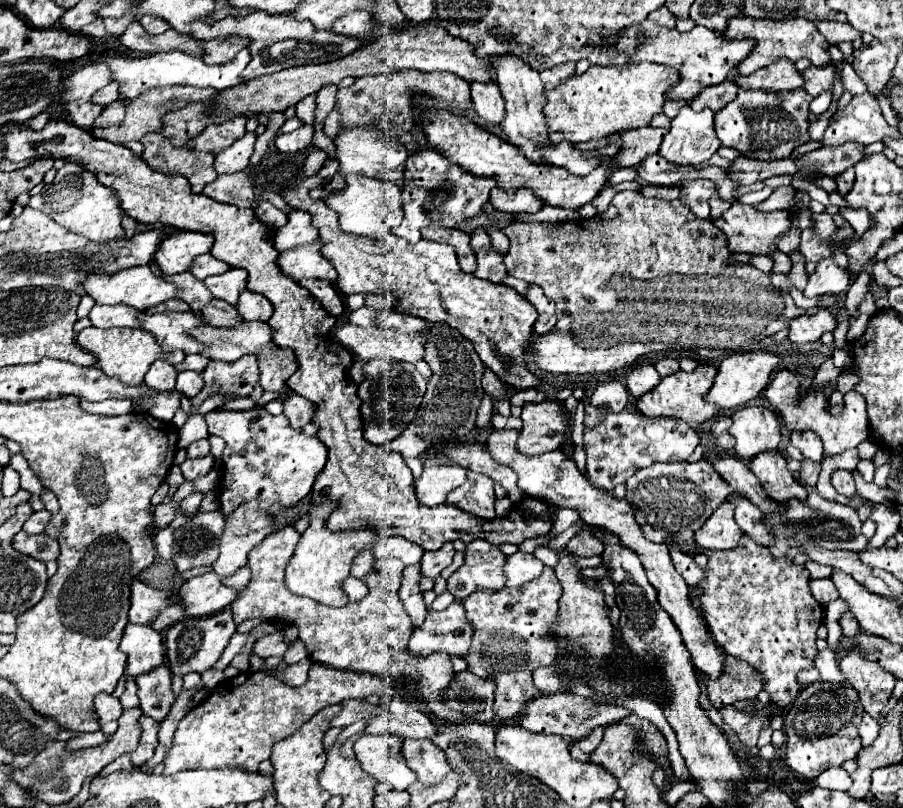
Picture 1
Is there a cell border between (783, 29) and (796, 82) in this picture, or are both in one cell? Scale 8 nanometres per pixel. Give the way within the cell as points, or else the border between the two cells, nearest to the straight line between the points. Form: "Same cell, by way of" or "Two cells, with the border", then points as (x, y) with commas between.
Two cells, with the border (737, 75), (749, 76), (760, 70), (760, 68), (767, 68), (770, 64), (776, 63), (781, 59), (794, 63)

